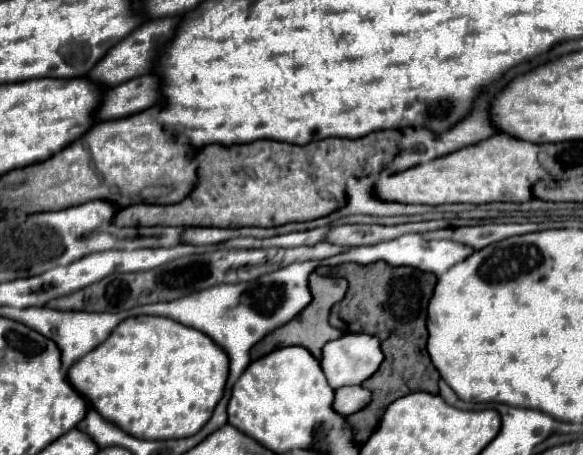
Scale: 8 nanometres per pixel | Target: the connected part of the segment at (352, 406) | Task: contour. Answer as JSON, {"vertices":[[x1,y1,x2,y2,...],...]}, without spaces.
{"vertices":[[348,385,348,387,340,387,336,391,334,407,338,407,340,413,352,415,352,413,364,409,370,401,372,401,370,389,366,389,362,385]]}

